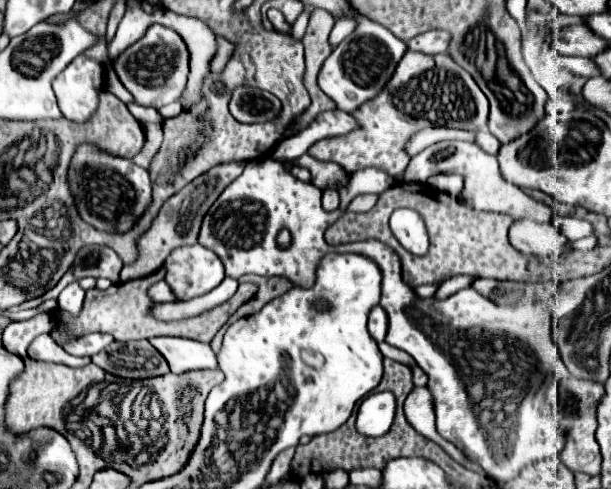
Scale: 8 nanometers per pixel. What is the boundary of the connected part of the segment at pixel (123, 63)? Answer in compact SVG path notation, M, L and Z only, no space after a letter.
M152 25L140 41L130 45L116 59L116 75L134 95L136 103L160 109L172 101L178 101L178 95L182 93L188 79L188 61L190 53L182 37L174 29L168 29L164 25Z

